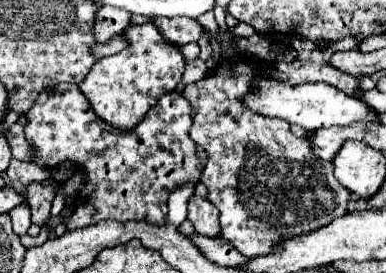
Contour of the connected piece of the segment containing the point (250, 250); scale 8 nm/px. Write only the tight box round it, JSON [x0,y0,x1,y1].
[183,56,349,256]

